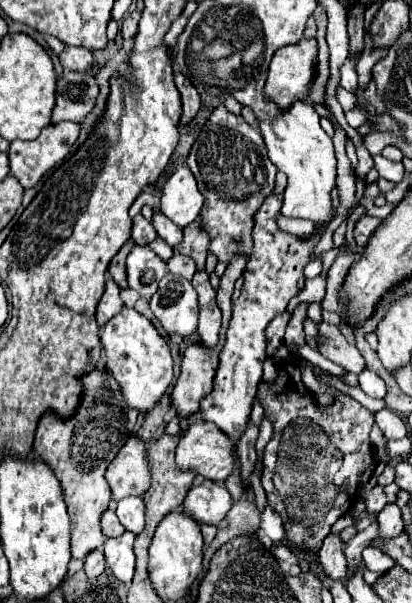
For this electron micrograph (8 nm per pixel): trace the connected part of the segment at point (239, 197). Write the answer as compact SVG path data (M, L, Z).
M218 106L188 154L188 168L194 176L210 176L210 184L214 182L214 206L206 204L200 210L200 228L210 236L208 250L218 262L230 264L238 254L248 260L250 250L254 248L254 214L262 206L266 194L274 190L274 178L278 172L268 158L262 134L248 126L242 116L234 116L226 106Z

